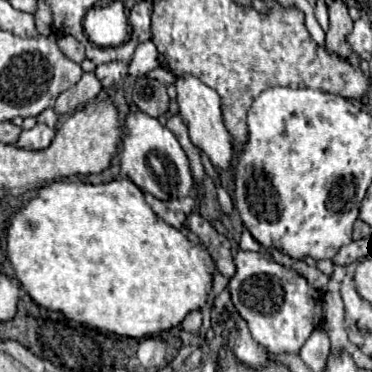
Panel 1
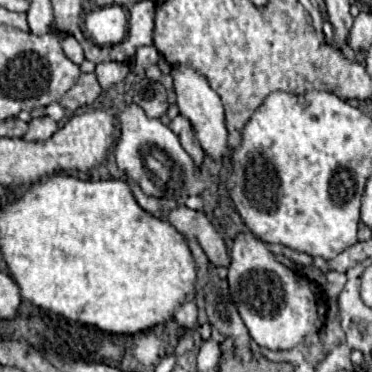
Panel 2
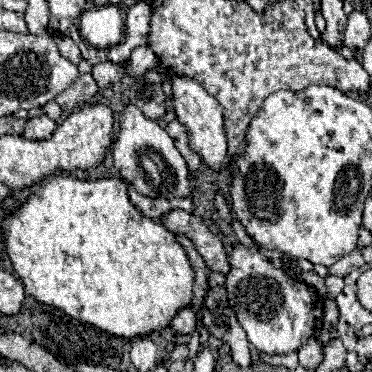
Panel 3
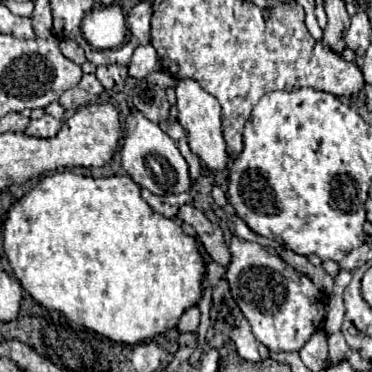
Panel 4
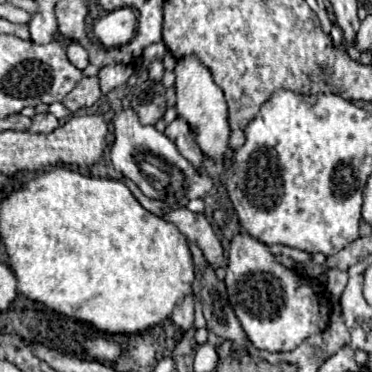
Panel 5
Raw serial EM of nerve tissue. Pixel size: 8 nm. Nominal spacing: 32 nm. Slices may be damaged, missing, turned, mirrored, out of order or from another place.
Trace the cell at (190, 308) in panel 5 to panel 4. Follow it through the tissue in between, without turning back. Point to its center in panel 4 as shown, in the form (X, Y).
(191, 317)

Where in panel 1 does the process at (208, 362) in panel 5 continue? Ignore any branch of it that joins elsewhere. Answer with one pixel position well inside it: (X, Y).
(208, 370)

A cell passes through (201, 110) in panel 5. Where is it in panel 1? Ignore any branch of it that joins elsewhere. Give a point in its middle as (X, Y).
(200, 107)

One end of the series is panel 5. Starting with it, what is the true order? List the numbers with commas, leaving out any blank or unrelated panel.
5, 2, 3, 4, 1

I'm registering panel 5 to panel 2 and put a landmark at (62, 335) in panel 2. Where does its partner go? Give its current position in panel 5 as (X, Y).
(55, 330)

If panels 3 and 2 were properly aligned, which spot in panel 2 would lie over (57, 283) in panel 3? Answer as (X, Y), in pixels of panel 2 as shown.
(55, 285)

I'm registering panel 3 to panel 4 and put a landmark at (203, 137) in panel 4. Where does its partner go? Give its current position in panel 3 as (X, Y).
(203, 136)

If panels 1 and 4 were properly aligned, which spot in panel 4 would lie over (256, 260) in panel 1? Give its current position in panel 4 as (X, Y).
(254, 251)

